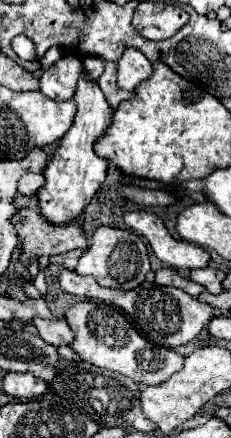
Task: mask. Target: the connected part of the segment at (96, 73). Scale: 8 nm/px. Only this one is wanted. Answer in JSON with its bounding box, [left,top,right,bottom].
[83,56,103,82]

